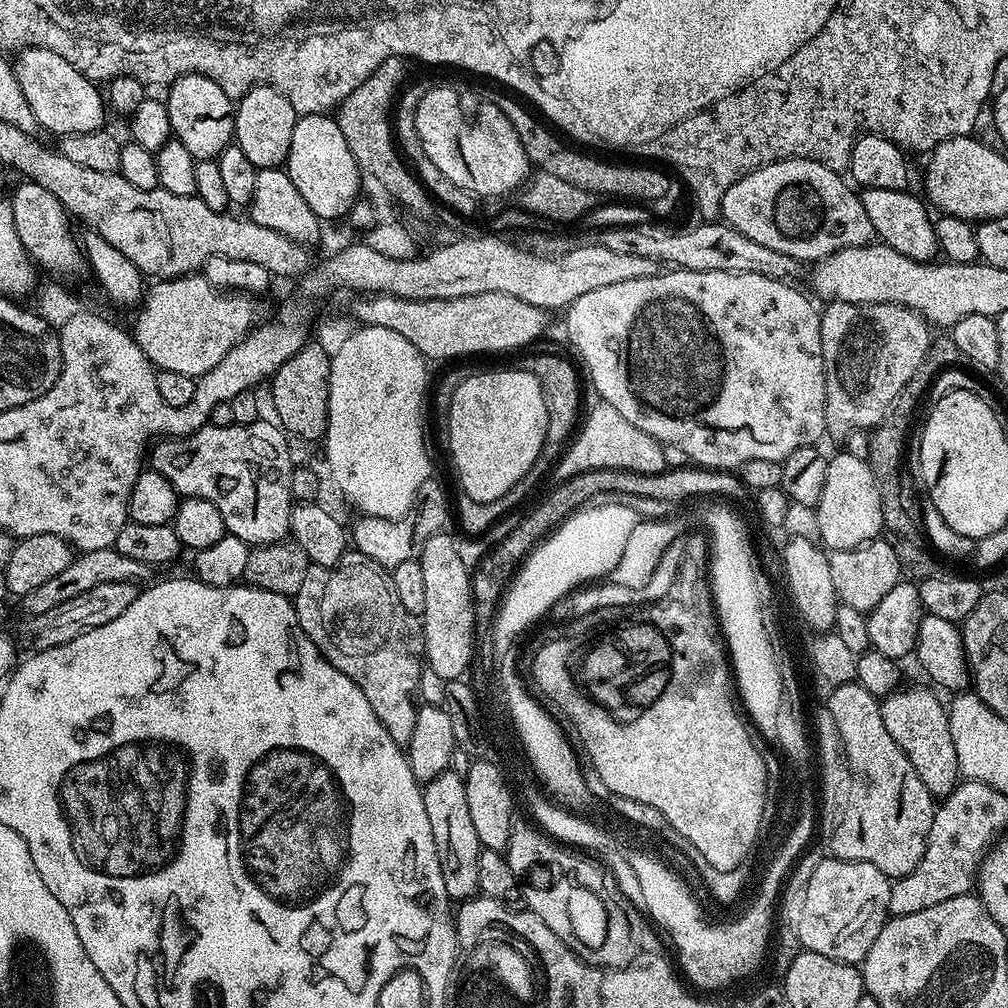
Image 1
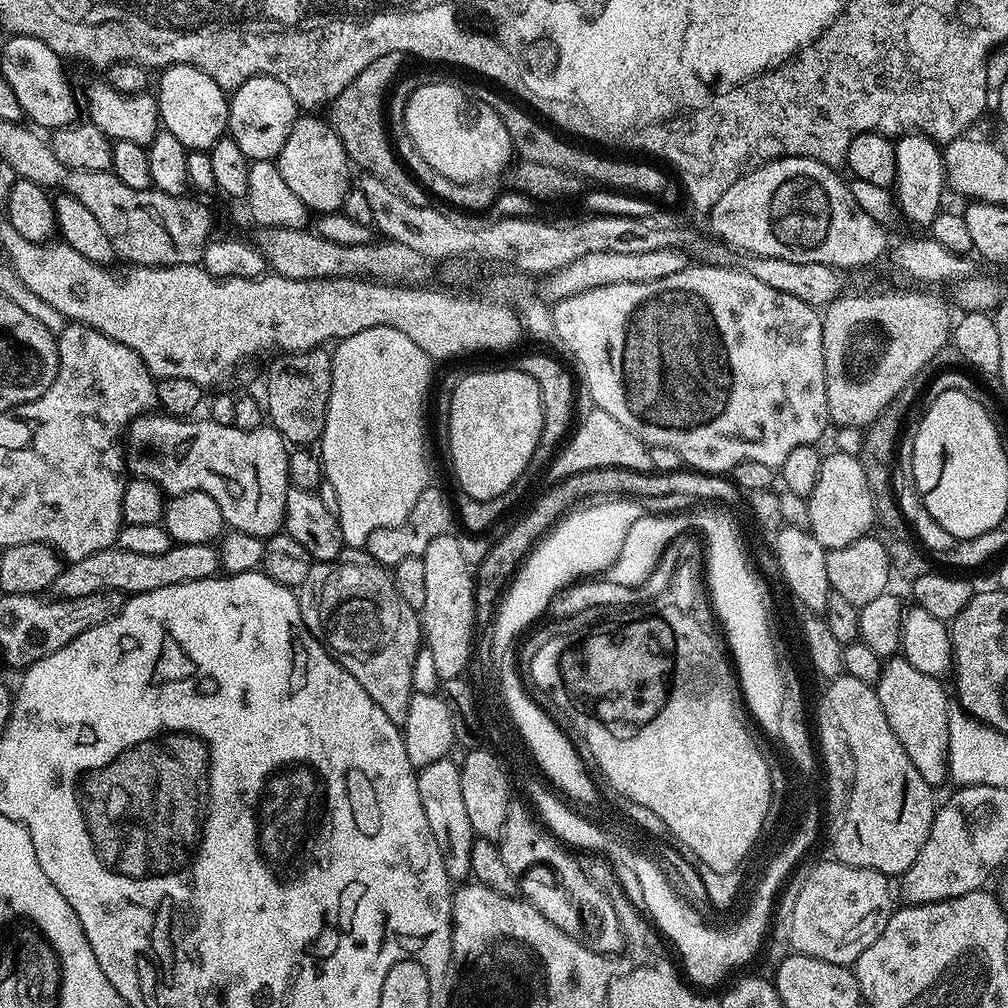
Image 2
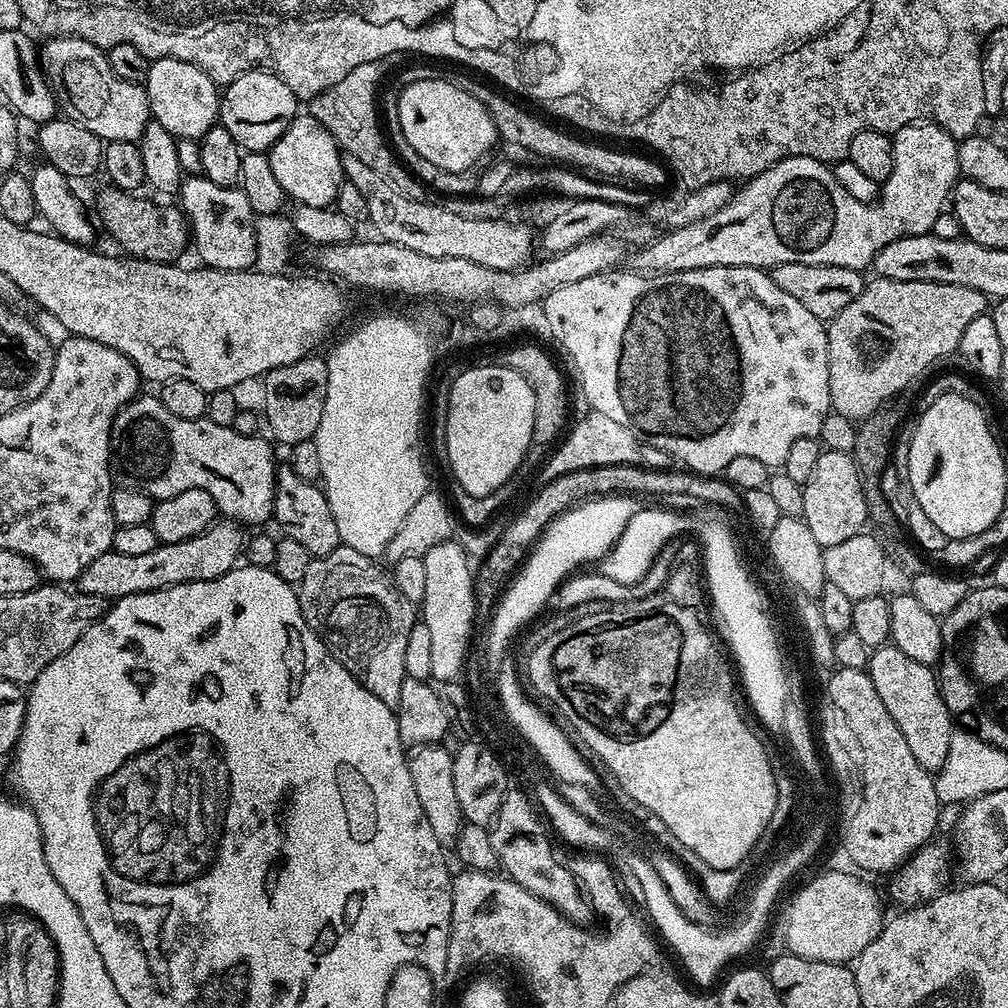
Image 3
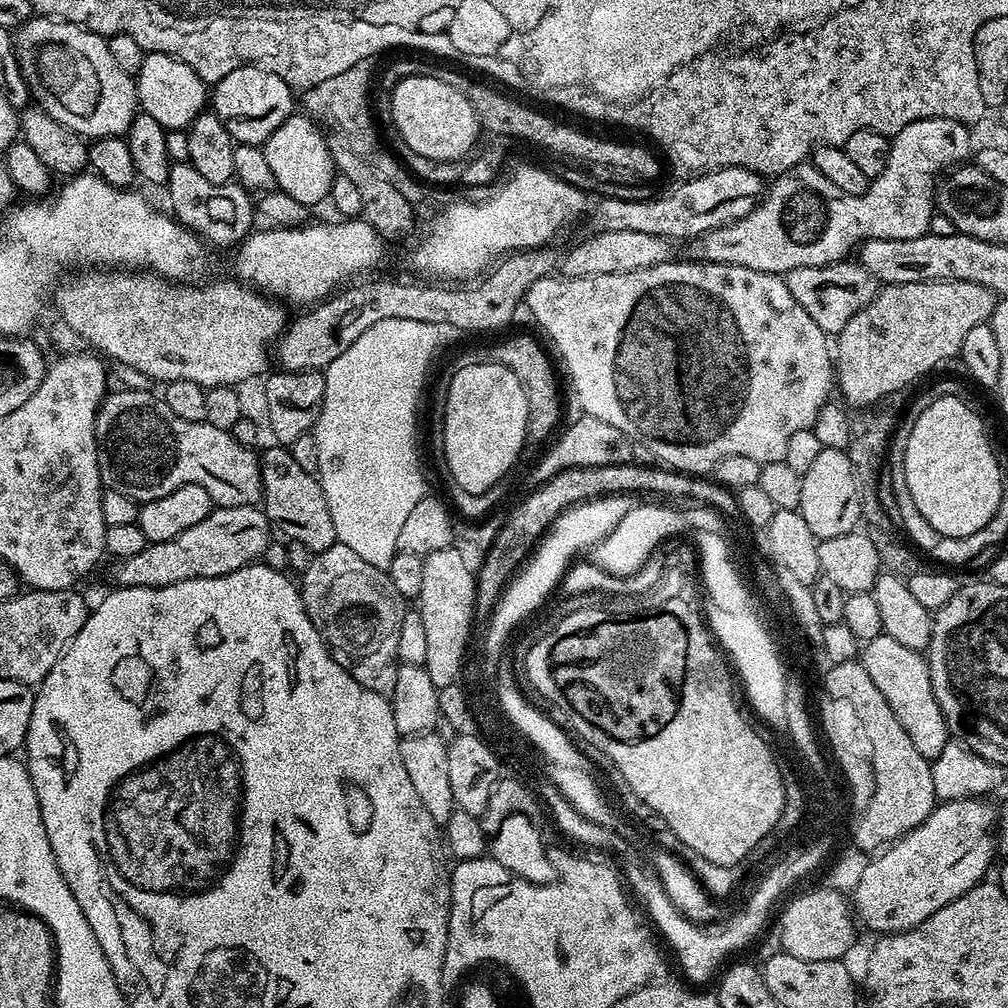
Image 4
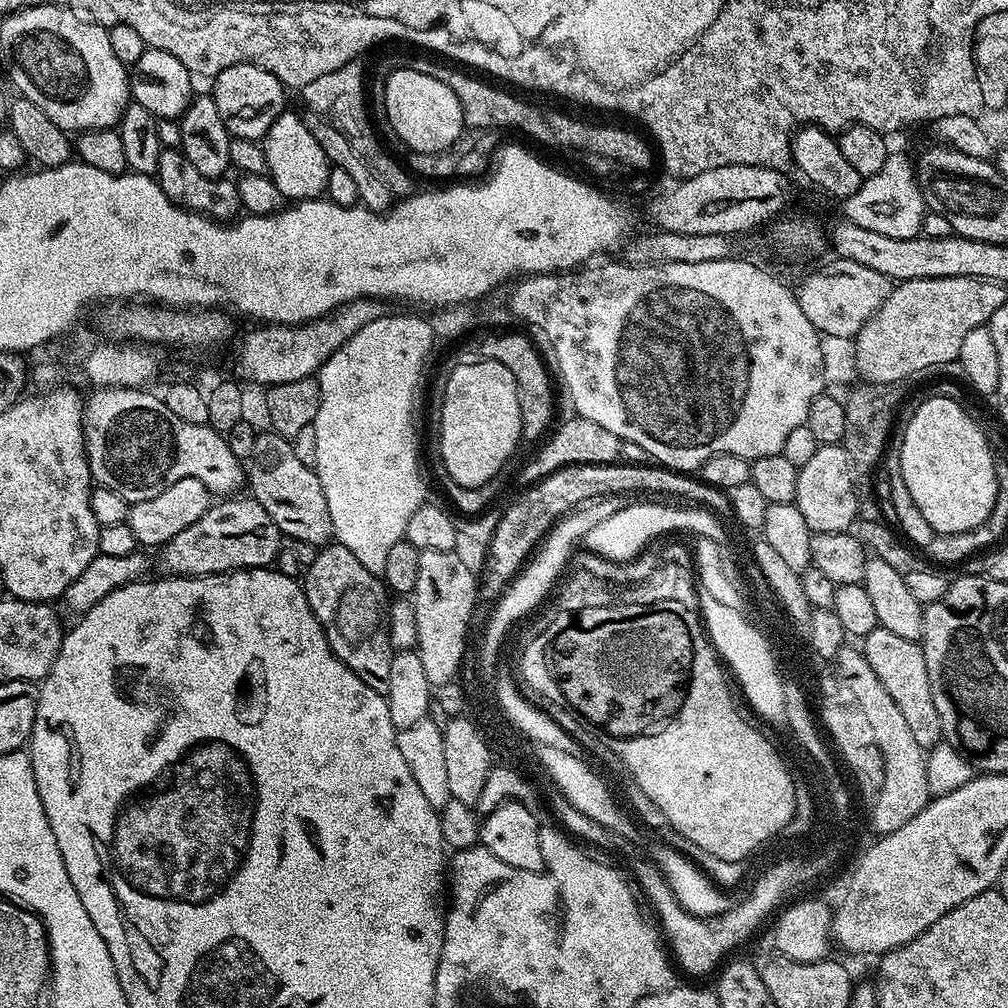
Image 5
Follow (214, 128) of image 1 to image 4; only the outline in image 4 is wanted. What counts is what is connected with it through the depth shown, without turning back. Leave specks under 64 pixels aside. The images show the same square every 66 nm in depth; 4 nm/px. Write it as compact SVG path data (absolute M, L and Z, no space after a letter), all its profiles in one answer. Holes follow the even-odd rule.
M164 52L147 53L142 70L135 73L134 79L139 111L150 114L150 118L155 118L163 128L169 130L187 129L205 111L210 100L210 92L203 78L189 64Z

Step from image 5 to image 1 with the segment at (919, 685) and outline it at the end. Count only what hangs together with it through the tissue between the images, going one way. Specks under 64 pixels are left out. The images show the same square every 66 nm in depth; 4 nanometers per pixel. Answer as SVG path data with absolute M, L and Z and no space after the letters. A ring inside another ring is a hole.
M897 687L896 691L880 700L882 722L890 738L898 742L902 754L910 758L910 766L914 766L918 778L922 778L922 786L926 786L926 790L930 790L934 798L948 797L962 777L958 753L954 751L954 738L950 738L950 722L945 701L940 701L931 687L904 687Z

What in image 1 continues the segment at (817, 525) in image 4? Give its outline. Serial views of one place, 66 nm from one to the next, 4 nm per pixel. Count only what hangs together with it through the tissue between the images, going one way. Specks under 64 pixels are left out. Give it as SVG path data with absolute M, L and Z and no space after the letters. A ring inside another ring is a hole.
M840 450L829 459L826 470L826 486L822 486L822 498L816 503L818 530L816 536L825 549L837 552L860 548L877 539L885 531L880 487L867 460L854 458L854 454Z

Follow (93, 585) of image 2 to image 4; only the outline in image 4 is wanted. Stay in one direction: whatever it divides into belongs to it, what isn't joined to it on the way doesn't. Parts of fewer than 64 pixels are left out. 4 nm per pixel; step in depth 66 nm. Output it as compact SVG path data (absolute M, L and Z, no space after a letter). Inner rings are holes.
M254 504L229 508L216 506L209 516L198 522L198 526L182 530L178 538L170 538L170 542L148 543L138 550L138 554L134 554L134 558L113 559L111 583L118 588L161 588L198 578L225 576L248 564L257 563L273 536L273 525L263 507Z

